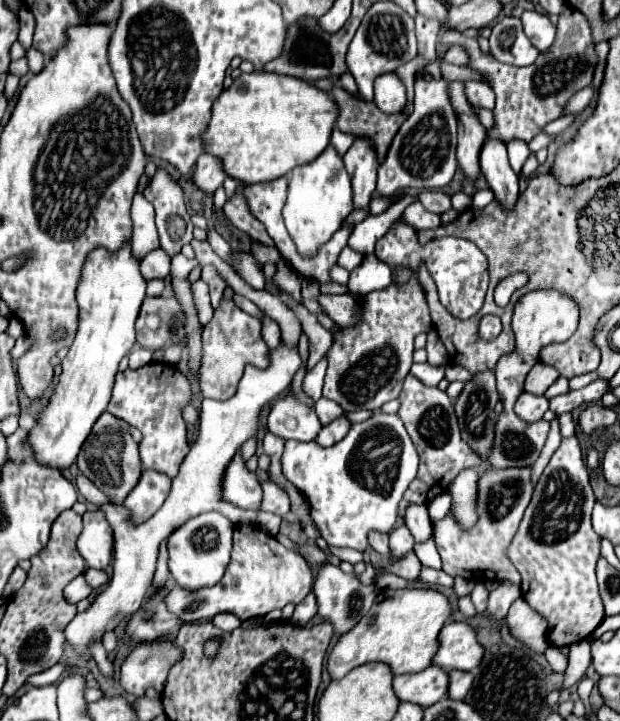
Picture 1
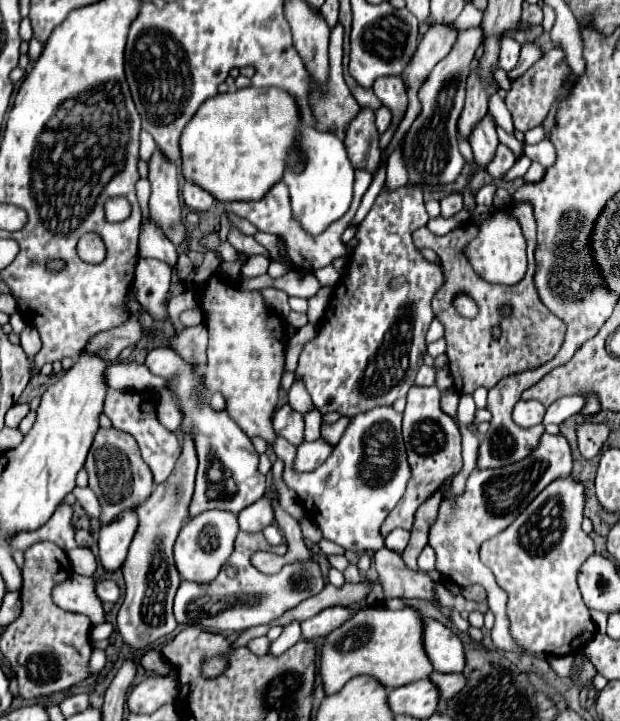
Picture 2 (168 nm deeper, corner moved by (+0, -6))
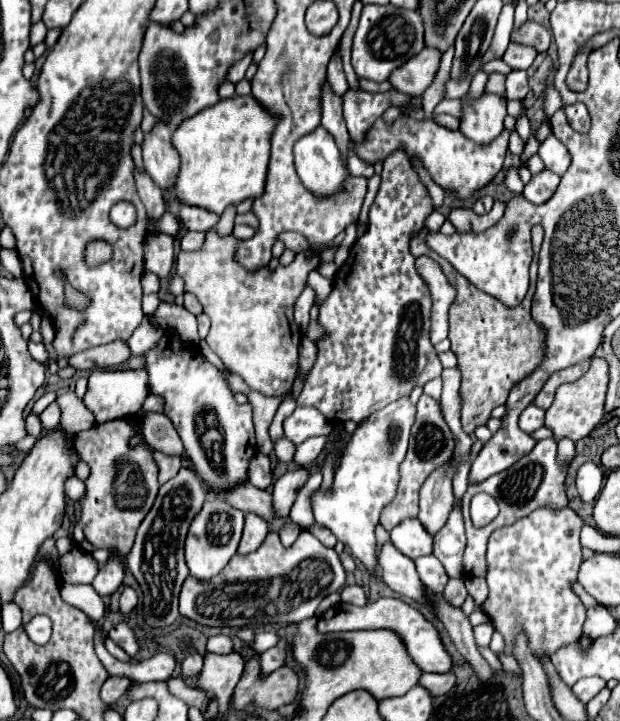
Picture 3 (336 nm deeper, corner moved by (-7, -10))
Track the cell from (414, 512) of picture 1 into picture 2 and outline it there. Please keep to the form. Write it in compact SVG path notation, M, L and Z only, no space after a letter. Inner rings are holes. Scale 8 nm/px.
M427 545L421 551L421 555L417 557L417 565L419 565L419 571L425 571L425 573L429 573L429 571L435 569L435 551L433 551L433 547Z

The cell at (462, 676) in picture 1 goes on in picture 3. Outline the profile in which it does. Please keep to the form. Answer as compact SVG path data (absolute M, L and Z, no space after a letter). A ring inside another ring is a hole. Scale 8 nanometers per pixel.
M424 673L420 679L420 685L424 685L432 695L446 695L456 687L456 675L452 673Z

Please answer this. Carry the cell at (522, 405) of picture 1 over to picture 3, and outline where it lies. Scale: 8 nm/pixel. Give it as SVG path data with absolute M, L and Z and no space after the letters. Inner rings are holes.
M534 403L532 405L528 405L524 411L522 411L522 415L520 415L520 429L524 431L524 433L532 433L532 431L536 431L536 429L540 429L542 425L544 425L544 409L540 409L540 407L536 407Z

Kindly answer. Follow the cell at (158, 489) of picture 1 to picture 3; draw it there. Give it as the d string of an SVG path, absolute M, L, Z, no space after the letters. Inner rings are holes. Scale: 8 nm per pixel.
M110 551L110 559L106 565L98 571L98 575L92 581L92 587L102 595L112 595L124 581L124 557L116 551Z

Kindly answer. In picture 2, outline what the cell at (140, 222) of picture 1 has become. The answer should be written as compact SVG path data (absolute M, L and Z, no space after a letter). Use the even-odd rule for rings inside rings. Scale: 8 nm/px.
M140 178L136 183L136 195L142 211L141 224L145 223L149 215L148 201L151 194L151 185L147 178Z

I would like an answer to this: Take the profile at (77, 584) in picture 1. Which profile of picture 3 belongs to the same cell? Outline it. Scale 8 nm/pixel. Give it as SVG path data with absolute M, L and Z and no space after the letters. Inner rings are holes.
M62 583L60 585L60 597L64 603L70 603L72 607L84 611L92 621L100 621L106 613L102 597L90 585Z

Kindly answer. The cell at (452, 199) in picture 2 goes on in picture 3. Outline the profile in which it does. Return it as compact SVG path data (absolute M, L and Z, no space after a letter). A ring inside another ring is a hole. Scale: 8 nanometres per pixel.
M494 201L494 207L486 215L476 215L470 207L456 207L450 211L448 219L458 231L484 231L492 227L506 211L504 201Z

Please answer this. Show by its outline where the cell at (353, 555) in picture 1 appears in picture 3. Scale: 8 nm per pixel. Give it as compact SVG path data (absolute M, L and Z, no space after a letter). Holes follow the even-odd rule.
M314 523L314 525L310 527L310 533L312 533L320 543L324 543L326 547L334 547L334 545L336 545L336 537L334 537L326 527L320 527L318 523Z

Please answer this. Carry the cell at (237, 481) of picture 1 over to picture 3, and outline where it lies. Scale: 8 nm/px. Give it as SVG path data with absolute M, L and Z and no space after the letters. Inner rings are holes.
M164 335L160 343L146 353L148 361L148 385L150 393L162 395L166 399L166 415L178 429L186 455L192 461L196 475L208 491L208 499L224 499L234 487L248 481L250 459L256 455L256 439L254 439L254 423L252 423L252 405L238 405L234 401L232 391L226 381L218 373L218 369L204 359L196 345L180 343L174 335ZM208 413L218 415L222 447L202 447L200 433L196 429L196 419Z

